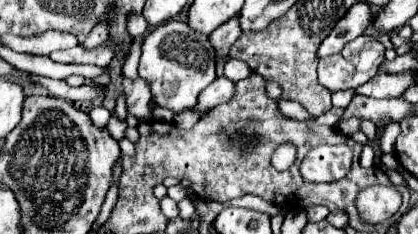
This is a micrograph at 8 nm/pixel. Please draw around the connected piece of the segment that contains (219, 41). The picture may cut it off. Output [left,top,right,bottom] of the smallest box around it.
[209,17,241,59]

